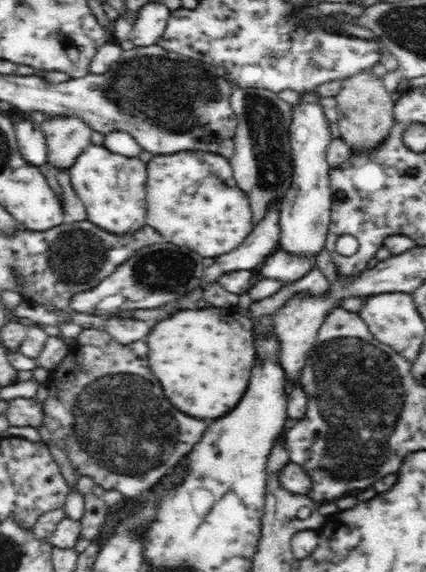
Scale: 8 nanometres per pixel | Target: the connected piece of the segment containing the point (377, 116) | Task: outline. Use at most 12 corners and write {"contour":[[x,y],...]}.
{"contour":[[369,69],[341,80],[340,137],[377,148],[391,132],[394,102]]}

